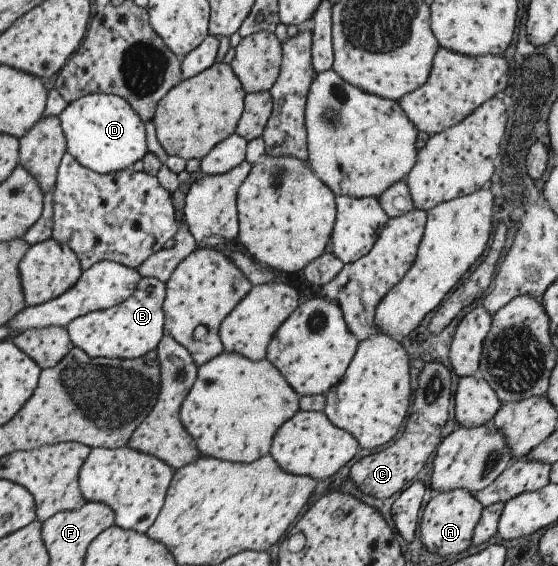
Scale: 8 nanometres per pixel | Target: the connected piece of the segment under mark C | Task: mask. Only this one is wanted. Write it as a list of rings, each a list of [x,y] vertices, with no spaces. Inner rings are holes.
[[[430,363],[422,369],[418,377],[418,389],[415,391],[406,427],[402,435],[394,441],[394,445],[361,458],[350,469],[350,479],[367,496],[388,499],[394,493],[405,490],[412,483],[412,479],[424,469],[428,457],[435,452],[448,431],[458,428],[458,423],[454,423],[454,411],[450,411],[454,399],[452,373],[442,363]]]

